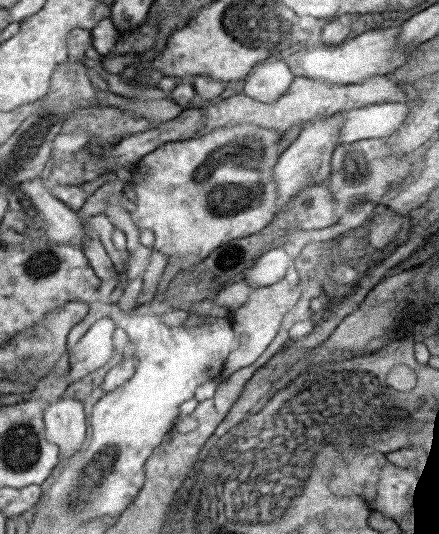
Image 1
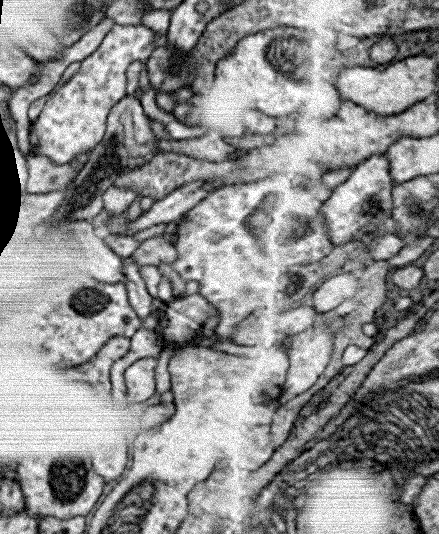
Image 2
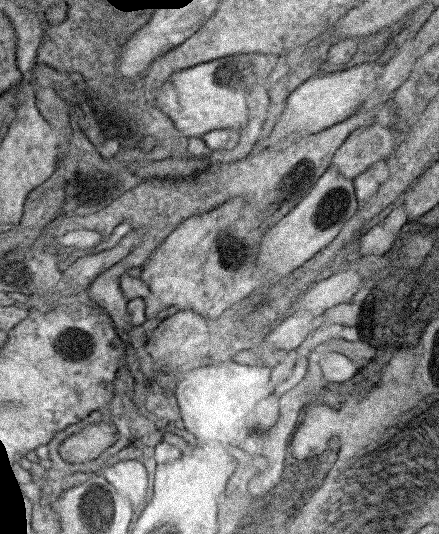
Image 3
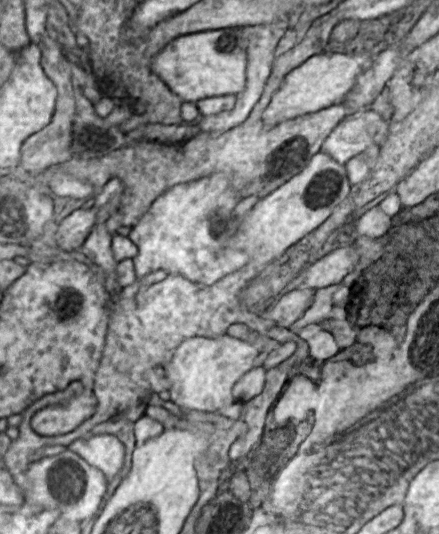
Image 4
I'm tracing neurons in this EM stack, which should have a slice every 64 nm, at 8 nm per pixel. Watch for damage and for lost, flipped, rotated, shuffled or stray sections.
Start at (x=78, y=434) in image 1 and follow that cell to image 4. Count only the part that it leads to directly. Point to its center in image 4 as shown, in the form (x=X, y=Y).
(x=106, y=451)

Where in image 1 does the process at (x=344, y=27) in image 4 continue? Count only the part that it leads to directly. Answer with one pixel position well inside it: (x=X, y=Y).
(x=334, y=33)

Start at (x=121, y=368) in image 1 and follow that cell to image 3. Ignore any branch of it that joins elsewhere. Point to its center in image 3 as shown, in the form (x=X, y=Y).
(x=166, y=452)

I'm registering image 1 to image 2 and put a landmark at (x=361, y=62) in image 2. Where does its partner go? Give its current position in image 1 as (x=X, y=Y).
(x=315, y=41)

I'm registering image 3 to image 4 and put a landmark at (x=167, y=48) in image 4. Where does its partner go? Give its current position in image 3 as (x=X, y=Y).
(x=165, y=83)

